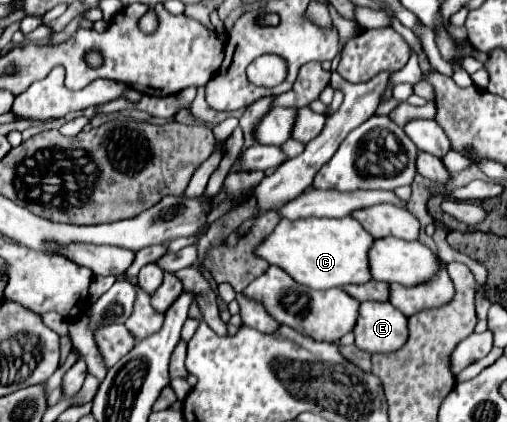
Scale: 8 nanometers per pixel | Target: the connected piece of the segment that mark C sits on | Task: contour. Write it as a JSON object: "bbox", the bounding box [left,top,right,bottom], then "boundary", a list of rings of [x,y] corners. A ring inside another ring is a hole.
{"bbox":[255,217,373,291],"boundary":[[[353,217],[343,219],[281,219],[275,231],[255,249],[259,257],[287,271],[297,283],[325,291],[343,285],[369,283],[369,247],[373,237]]]}

